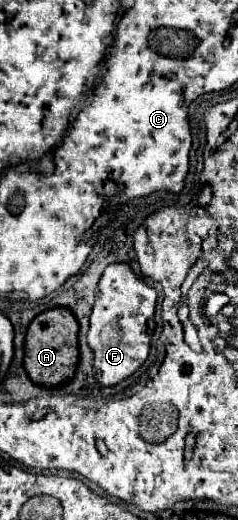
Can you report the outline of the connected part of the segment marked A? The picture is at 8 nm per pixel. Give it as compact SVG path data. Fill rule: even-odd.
M55 307L55 309L47 309L43 313L39 313L27 327L27 335L25 335L25 359L23 359L23 367L27 371L27 375L31 377L31 381L35 381L37 385L45 385L45 387L53 387L59 385L63 381L69 381L75 373L75 365L77 365L77 333L79 333L79 325L75 315L71 313L71 309L63 309L63 307Z

